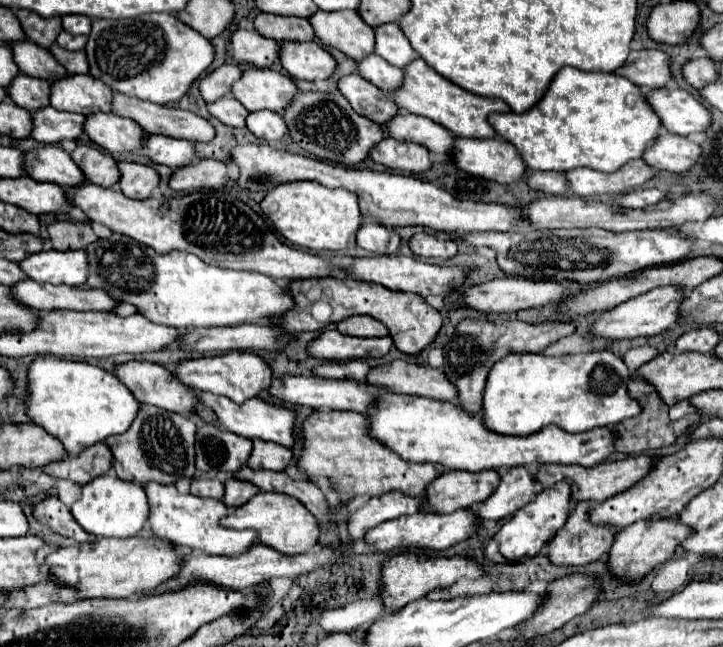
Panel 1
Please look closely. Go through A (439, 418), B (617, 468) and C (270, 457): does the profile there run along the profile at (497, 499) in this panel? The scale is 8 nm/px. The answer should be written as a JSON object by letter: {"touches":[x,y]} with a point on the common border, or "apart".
{"A":{"touches":[513,466]},"B":{"touches":[537,481]},"C":"apart"}

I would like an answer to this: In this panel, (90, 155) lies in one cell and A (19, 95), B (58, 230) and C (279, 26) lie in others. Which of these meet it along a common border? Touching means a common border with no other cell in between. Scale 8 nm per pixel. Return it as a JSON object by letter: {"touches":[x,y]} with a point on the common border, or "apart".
{"A":"apart","B":"apart","C":"apart"}

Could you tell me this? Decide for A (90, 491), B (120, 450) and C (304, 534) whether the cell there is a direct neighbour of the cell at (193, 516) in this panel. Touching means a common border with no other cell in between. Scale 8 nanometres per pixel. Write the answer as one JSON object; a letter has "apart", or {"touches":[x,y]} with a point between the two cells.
{"A":{"touches":[149,506]},"B":{"touches":[158,483]},"C":{"touches":[238,529]}}

